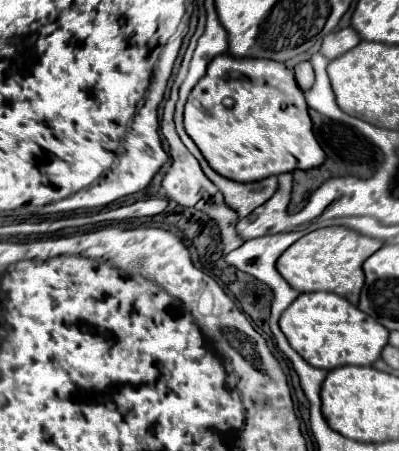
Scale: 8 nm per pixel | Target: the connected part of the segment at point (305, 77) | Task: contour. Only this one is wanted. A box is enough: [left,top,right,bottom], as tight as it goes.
[293,60,315,90]

